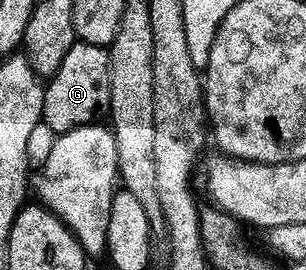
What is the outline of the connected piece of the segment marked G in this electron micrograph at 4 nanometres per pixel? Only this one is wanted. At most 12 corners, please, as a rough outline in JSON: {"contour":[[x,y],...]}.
{"contour":[[78,41],[48,83],[56,135],[110,109],[110,53]]}

